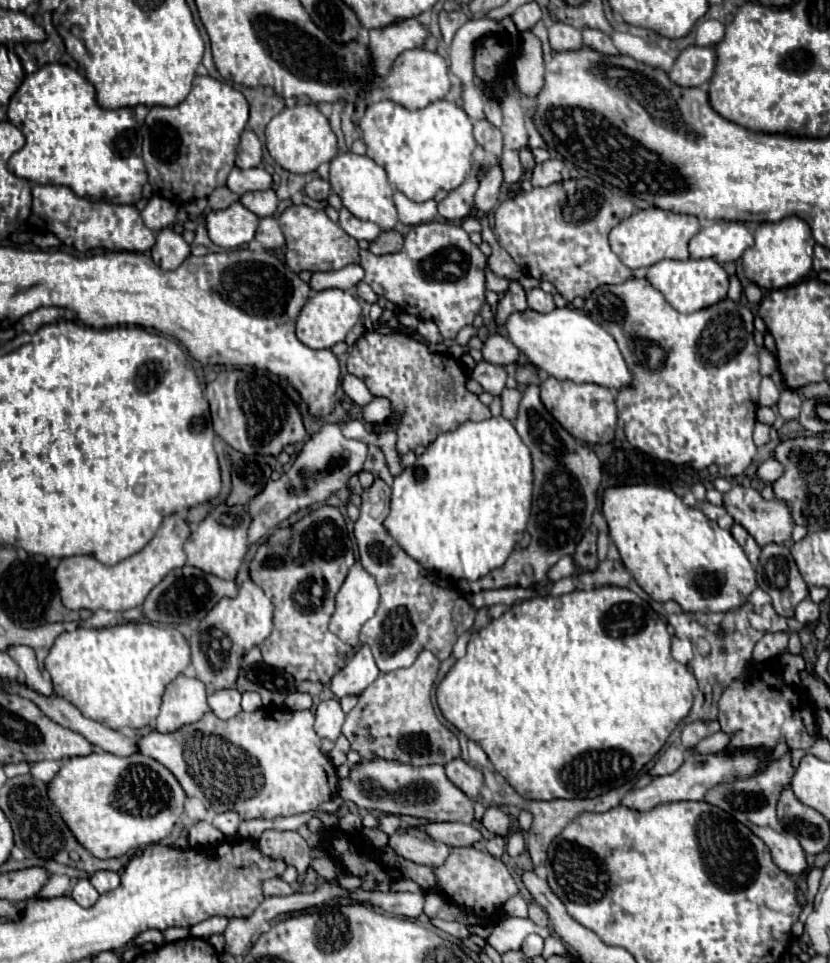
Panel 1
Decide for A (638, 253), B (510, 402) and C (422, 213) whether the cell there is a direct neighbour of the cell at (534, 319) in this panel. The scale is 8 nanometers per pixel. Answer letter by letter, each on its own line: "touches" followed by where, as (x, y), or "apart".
A: apart
B: apart
C: apart

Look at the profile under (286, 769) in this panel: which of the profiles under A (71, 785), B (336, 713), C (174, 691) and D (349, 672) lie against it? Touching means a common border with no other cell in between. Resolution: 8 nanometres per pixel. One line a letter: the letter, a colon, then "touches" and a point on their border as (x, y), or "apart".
A: touches (167, 769)
B: touches (314, 725)
C: touches (181, 726)
D: apart

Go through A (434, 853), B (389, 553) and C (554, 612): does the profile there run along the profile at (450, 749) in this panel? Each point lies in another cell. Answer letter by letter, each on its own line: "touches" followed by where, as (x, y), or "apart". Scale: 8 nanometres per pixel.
A: apart
B: touches (415, 660)
C: touches (433, 699)

